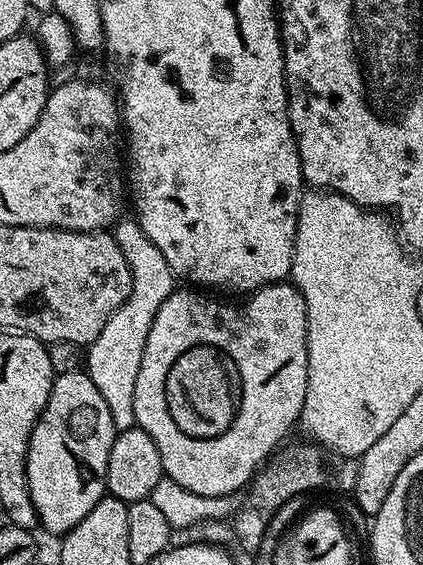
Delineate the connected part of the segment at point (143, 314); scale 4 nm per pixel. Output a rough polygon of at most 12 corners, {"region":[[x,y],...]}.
{"region":[[136,219],[111,233],[129,298],[86,349],[116,429],[136,427],[133,386],[149,326],[177,278]]}

